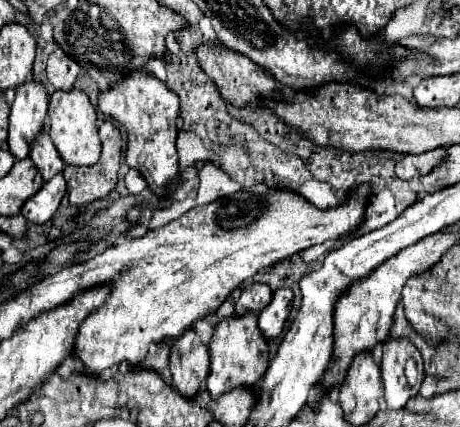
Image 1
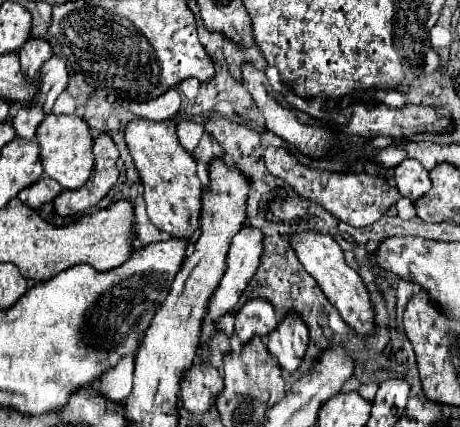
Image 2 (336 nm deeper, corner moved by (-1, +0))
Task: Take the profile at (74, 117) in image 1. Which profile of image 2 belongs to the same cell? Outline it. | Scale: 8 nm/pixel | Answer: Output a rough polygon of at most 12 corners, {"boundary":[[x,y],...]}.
{"boundary":[[48,114],[36,130],[46,176],[76,190],[92,174],[84,118]]}

